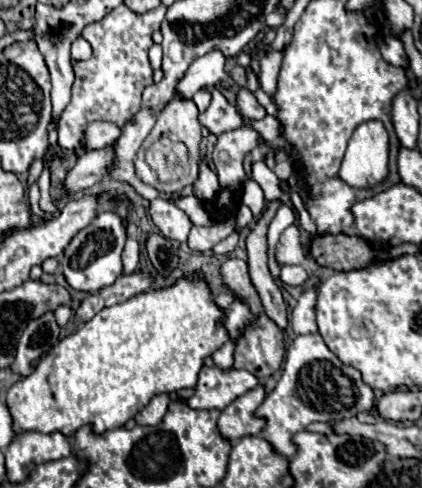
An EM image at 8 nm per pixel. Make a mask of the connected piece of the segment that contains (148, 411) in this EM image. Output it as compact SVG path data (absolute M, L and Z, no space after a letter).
M160 393L156 397L150 399L150 403L136 413L136 423L138 425L158 425L168 409L168 403L170 403L170 397L166 393Z

